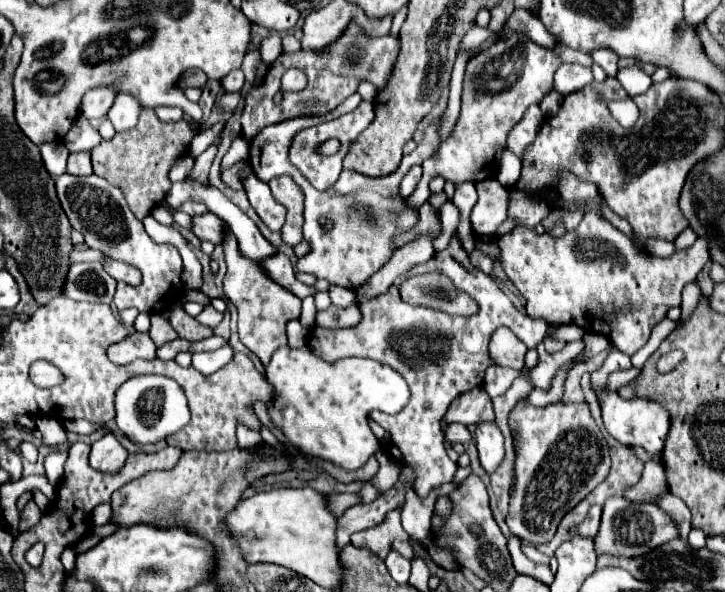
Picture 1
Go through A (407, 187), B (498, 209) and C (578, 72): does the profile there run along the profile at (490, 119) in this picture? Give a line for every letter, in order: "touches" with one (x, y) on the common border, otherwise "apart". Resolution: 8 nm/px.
A: touches (419, 181)
B: touches (485, 178)
C: touches (554, 75)

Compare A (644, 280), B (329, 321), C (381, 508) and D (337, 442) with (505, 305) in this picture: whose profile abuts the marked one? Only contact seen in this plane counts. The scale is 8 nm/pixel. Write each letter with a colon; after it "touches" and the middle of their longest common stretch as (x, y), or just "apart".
A: touches (540, 319)
B: touches (347, 326)
C: touches (412, 470)
D: touches (371, 359)

